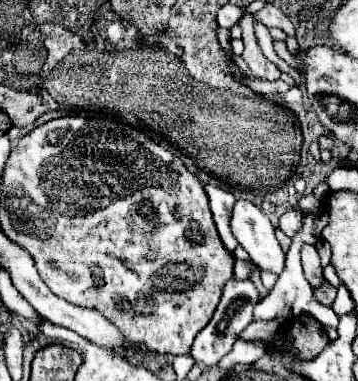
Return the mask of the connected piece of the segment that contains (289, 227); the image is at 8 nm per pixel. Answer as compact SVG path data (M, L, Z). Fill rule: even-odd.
M292 208L280 217L278 227L292 239L295 232L301 228L303 220L304 216Z

